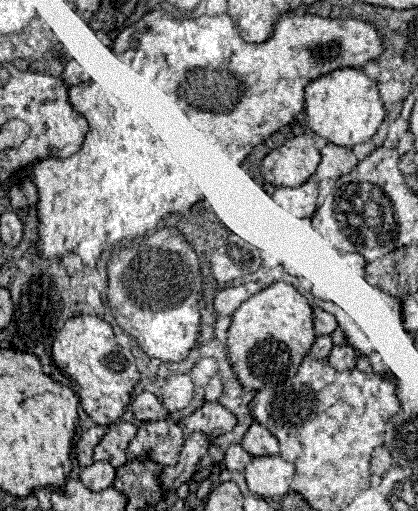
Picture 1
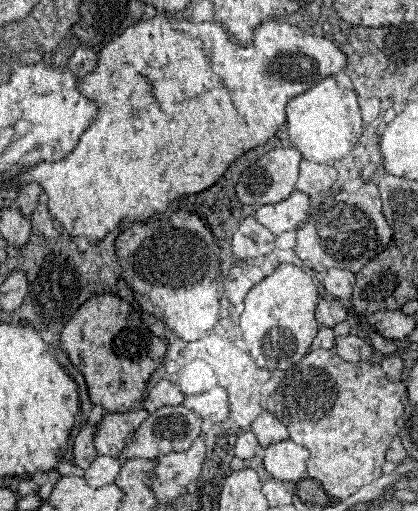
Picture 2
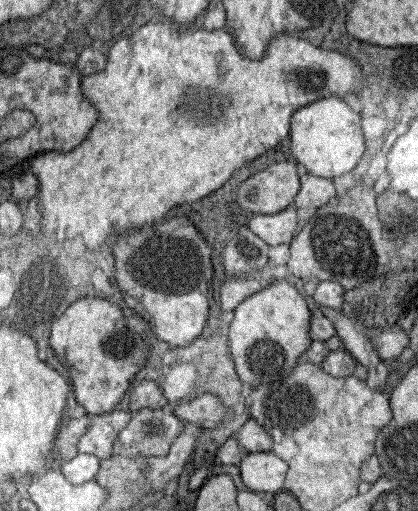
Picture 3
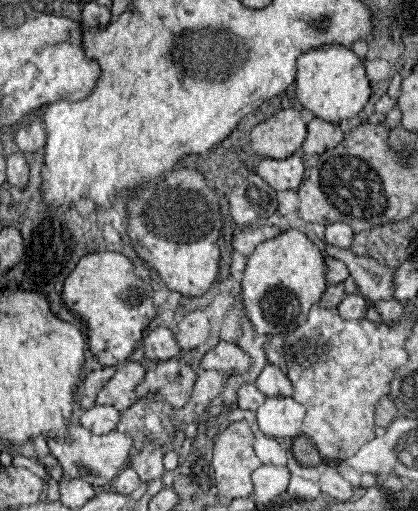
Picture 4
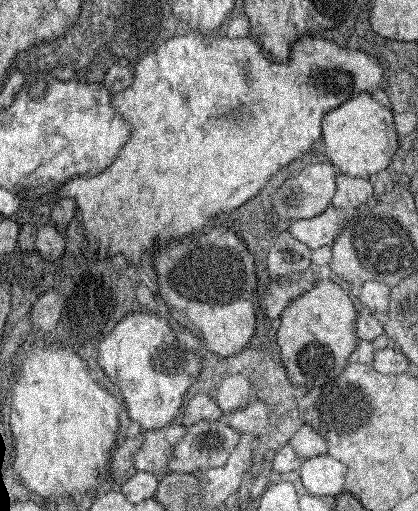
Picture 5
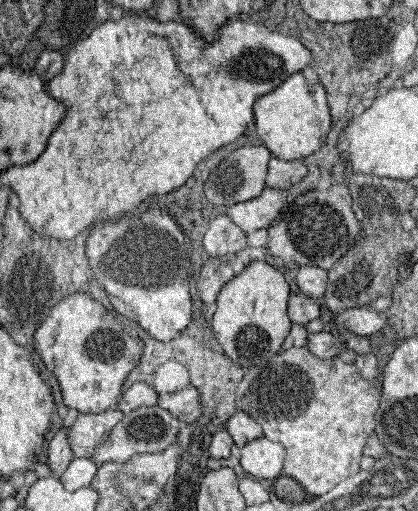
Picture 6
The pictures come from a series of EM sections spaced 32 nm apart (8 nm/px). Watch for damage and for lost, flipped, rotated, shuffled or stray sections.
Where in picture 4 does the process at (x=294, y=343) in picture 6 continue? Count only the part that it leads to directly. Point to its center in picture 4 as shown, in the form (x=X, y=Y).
(x=335, y=296)

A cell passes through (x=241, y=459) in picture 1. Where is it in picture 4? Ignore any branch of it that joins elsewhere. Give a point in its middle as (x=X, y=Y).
(x=251, y=397)

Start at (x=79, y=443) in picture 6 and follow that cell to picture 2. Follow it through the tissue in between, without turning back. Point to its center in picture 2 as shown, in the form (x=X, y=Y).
(x=117, y=430)

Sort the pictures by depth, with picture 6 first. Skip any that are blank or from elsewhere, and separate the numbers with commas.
6, 2, 5, 3, 1, 4

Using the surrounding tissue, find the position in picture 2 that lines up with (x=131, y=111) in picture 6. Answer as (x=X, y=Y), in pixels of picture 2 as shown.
(x=163, y=110)

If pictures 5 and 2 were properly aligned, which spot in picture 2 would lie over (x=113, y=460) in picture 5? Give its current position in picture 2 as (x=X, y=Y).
(x=76, y=444)

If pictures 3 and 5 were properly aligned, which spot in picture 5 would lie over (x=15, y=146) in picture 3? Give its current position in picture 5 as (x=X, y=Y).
(x=49, y=170)

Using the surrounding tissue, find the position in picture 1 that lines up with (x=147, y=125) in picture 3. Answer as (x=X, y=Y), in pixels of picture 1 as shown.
(x=136, y=131)

